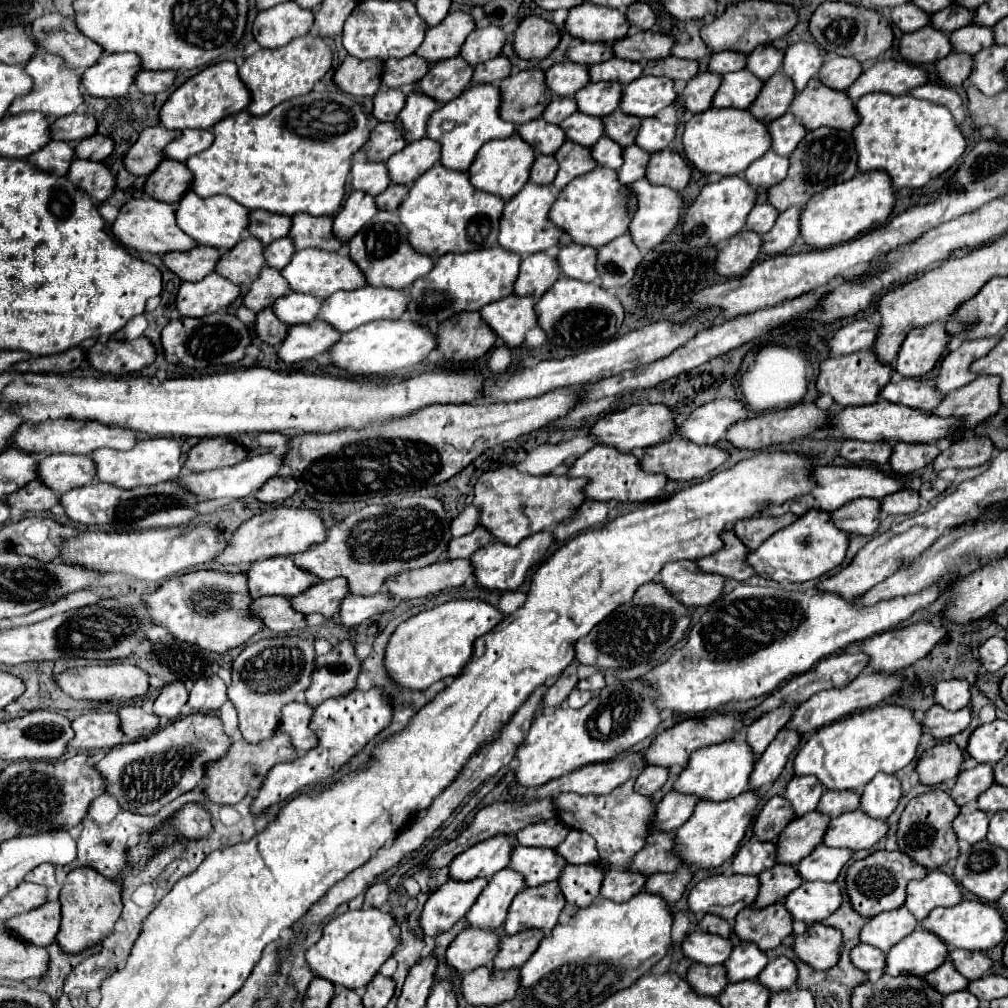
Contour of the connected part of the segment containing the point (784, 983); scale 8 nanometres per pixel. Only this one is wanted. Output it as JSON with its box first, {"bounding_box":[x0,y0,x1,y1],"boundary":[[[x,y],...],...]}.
{"bounding_box":[757,958,797,994],"boundary":[[[775,958],[771,960],[761,974],[757,976],[757,980],[773,994],[773,992],[783,992],[783,990],[791,990],[795,986],[797,980],[797,966],[787,960],[787,958]]]}

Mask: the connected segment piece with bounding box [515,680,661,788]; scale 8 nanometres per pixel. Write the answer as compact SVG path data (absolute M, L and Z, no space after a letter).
M609 682L603 688L603 694L591 698L583 708L557 708L553 714L539 714L533 720L525 742L515 750L515 758L521 762L515 770L515 782L535 788L581 766L607 762L651 736L659 722L661 718L649 702L649 690L645 690L641 682Z

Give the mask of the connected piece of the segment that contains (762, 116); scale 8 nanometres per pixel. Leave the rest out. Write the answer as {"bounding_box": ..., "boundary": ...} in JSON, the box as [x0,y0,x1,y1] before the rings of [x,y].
{"bounding_box":[747,72,795,124],"boundary":[[[777,72],[767,82],[763,82],[759,96],[753,100],[753,104],[747,110],[763,124],[769,124],[789,110],[793,98],[795,98],[793,82],[789,82],[785,74]]]}

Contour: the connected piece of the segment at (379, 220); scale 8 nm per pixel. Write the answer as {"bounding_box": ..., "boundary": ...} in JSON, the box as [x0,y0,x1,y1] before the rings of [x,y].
{"bounding_box":[349,210,433,290],"boundary":[[[379,210],[365,226],[349,240],[349,256],[359,266],[359,270],[365,274],[367,286],[373,288],[395,288],[405,290],[409,288],[417,278],[425,276],[433,268],[433,258],[425,258],[423,254],[417,254],[413,248],[409,248],[405,228],[401,226],[397,214],[389,214],[385,210]]]}

